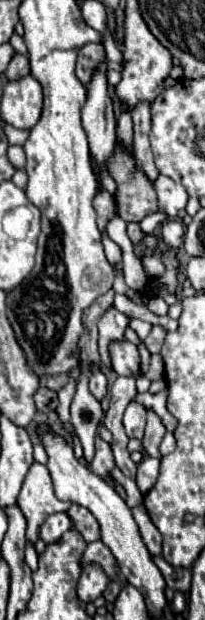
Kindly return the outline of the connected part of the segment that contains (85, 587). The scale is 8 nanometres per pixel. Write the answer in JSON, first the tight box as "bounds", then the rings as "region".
{"bounds":[77,565,109,603],"region":[[[87,565],[87,567],[83,567],[81,579],[79,579],[79,585],[77,585],[79,599],[85,601],[85,603],[95,601],[97,597],[103,595],[107,583],[109,583],[109,579],[107,579],[107,575],[103,573],[103,569],[99,565]]]}

